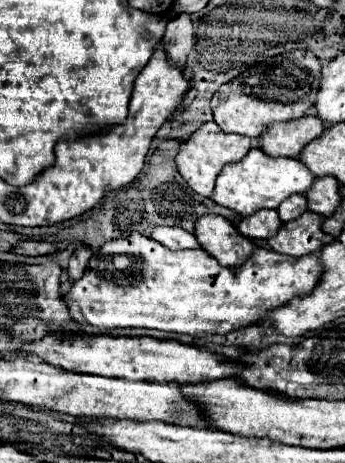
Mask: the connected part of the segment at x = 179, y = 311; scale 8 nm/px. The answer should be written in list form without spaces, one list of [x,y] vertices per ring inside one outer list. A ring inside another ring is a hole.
[[[131,233],[125,239],[107,241],[91,259],[89,265],[77,281],[71,283],[69,293],[63,297],[65,303],[77,303],[83,317],[89,325],[111,331],[111,329],[127,329],[127,327],[147,327],[159,331],[171,331],[179,335],[191,337],[207,337],[213,333],[229,333],[241,329],[251,323],[259,323],[269,309],[275,305],[283,305],[295,295],[309,293],[321,277],[321,265],[317,255],[305,257],[289,257],[267,249],[257,249],[243,265],[239,267],[221,267],[215,257],[211,257],[203,249],[189,249],[189,251],[171,251],[157,243],[151,237],[141,233]],[[115,255],[123,255],[129,259],[125,269],[117,269],[113,263]]]

